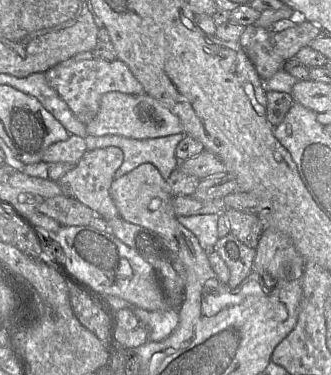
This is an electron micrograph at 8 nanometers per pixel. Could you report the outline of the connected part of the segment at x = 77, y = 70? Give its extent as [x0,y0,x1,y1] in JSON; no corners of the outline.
[45,58,144,125]

